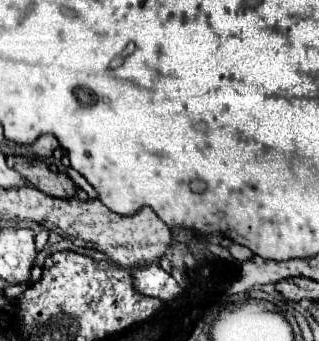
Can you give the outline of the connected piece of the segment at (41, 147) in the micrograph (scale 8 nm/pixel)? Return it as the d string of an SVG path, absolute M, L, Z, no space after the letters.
M42 134L34 144L30 144L28 148L32 150L32 154L38 158L50 158L54 148L58 146L58 140L52 134Z

